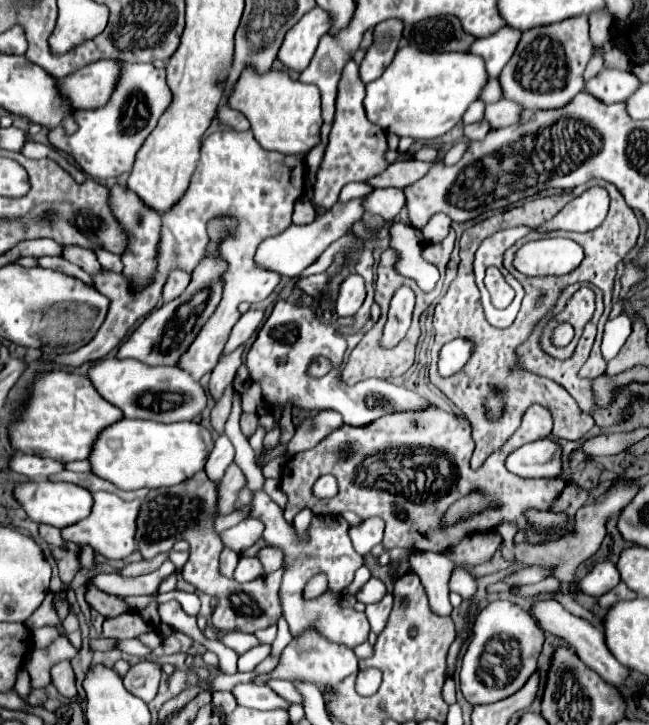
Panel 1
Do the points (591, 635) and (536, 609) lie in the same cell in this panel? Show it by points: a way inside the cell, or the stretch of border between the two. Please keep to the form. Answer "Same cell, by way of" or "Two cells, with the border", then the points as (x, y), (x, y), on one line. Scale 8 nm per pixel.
Same cell, by way of (564, 625)

